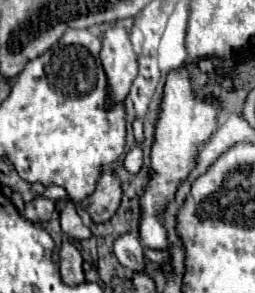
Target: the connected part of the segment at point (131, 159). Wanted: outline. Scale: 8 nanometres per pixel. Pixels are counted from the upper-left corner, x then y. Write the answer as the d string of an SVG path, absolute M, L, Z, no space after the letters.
M136 146L134 150L130 150L130 152L126 154L126 158L124 158L124 168L126 168L130 174L136 174L136 172L142 168L142 164L144 164L144 154L142 154L142 150Z

